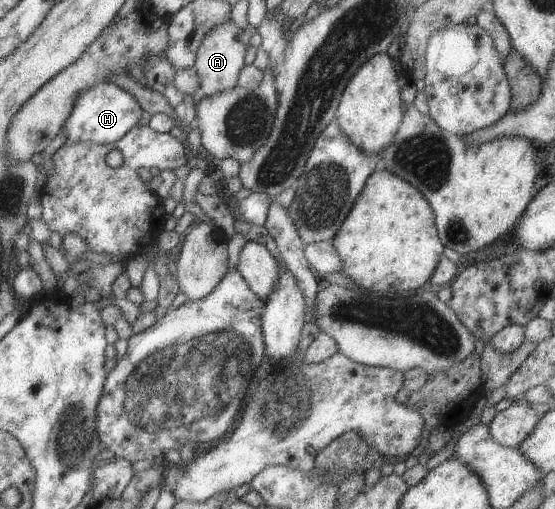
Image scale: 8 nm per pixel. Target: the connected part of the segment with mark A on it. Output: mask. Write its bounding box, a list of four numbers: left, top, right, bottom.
[193,18,245,96]

